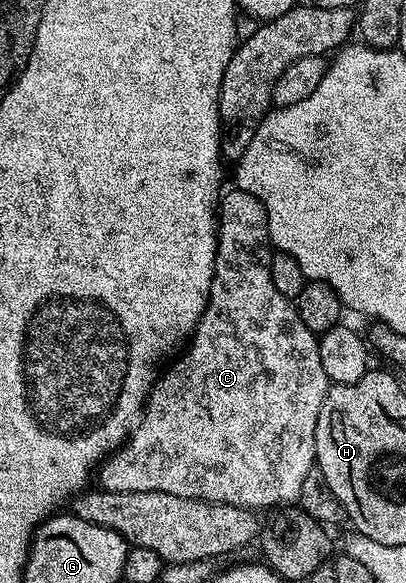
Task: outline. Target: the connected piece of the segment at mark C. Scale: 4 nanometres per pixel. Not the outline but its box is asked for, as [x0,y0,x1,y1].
[99,188,330,512]

